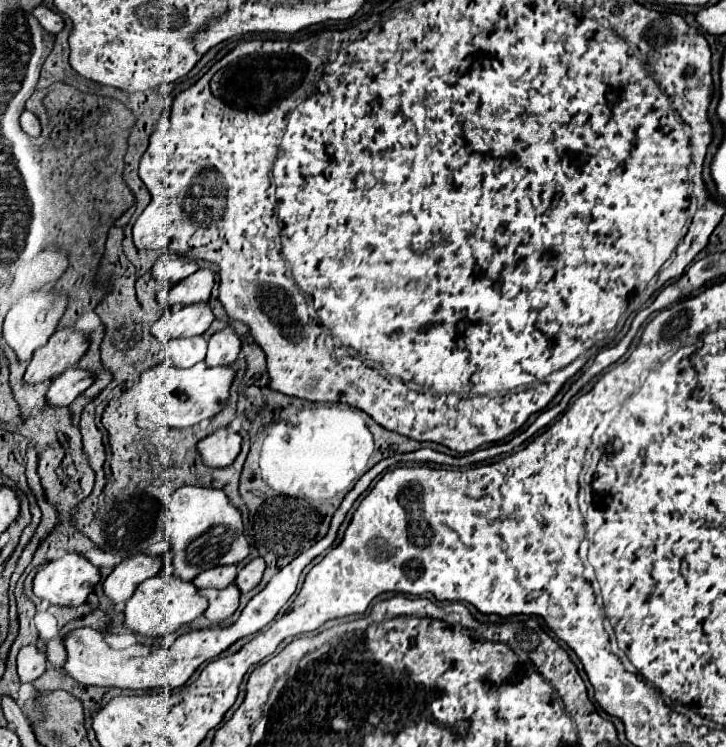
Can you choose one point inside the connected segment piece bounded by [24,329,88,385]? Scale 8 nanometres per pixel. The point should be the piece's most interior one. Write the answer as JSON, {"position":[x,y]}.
{"position":[64,349]}

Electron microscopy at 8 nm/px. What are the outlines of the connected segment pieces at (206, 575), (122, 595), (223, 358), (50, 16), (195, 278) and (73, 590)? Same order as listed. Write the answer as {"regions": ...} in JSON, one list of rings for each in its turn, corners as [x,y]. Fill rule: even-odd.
{"regions":[[[[234,565],[230,567],[214,567],[208,569],[204,573],[200,573],[192,583],[196,585],[196,589],[206,589],[206,587],[214,587],[214,589],[222,589],[228,587],[230,583],[234,583],[238,569]]],[[[136,555],[124,559],[104,581],[104,595],[114,603],[124,603],[132,597],[136,587],[154,577],[160,567],[164,565],[164,557],[150,557],[150,555]]],[[[226,327],[210,337],[206,365],[208,367],[232,365],[238,359],[238,353],[240,353],[240,339],[230,327]]],[[[40,5],[40,7],[36,7],[36,9],[32,9],[32,15],[40,21],[40,25],[48,31],[48,33],[58,33],[62,27],[64,27],[64,21],[62,21],[62,17],[58,15],[58,13],[54,13],[54,11],[50,11],[48,7],[44,7],[44,5]]],[[[198,269],[190,277],[182,279],[170,289],[170,305],[194,305],[206,303],[214,287],[214,273],[210,269]]],[[[66,553],[36,573],[34,593],[52,605],[82,605],[98,581],[100,571],[86,557]]]]}

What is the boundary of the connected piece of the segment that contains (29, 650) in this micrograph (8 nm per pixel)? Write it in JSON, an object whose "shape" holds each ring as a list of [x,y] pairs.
{"shape":[[[28,645],[18,651],[16,667],[18,667],[20,683],[32,683],[46,671],[46,657],[34,645]]]}

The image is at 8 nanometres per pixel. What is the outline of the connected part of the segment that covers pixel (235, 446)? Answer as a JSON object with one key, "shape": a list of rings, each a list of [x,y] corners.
{"shape":[[[216,431],[202,441],[198,441],[196,449],[204,461],[204,465],[212,465],[216,469],[228,467],[234,463],[234,459],[240,453],[240,443],[242,437],[232,431]]]}

